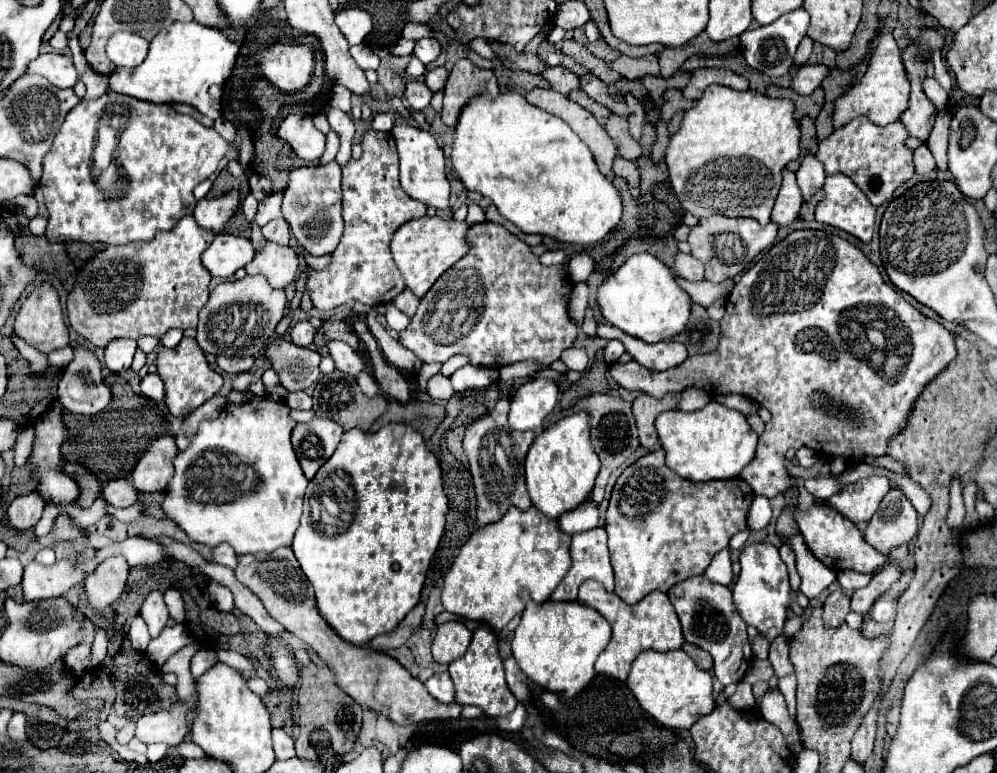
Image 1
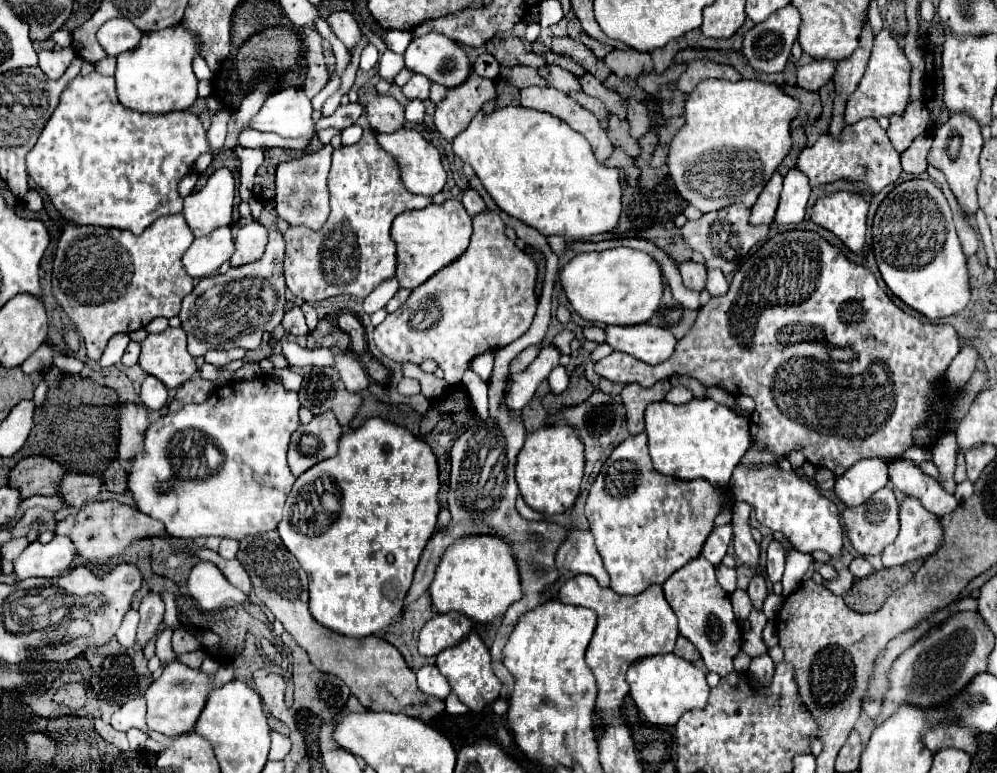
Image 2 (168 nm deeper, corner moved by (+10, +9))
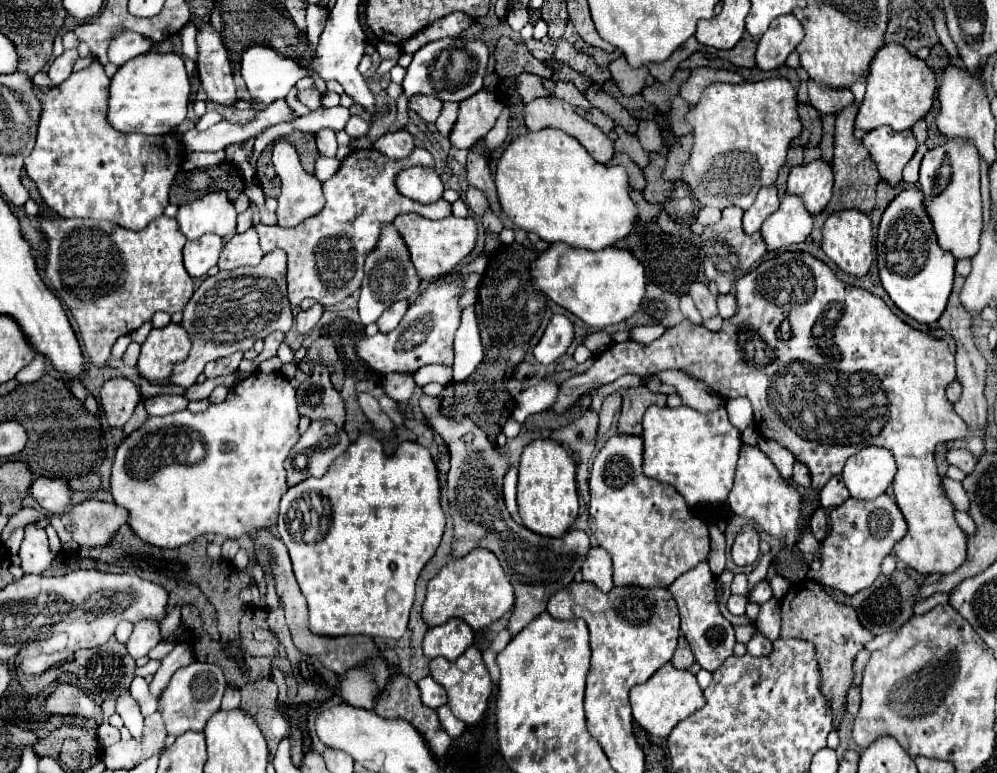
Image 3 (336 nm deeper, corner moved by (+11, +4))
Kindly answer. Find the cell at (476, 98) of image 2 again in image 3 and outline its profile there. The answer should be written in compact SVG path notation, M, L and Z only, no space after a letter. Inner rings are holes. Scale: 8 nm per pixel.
M487 89L477 91L459 103L457 121L449 133L449 143L457 149L469 149L475 141L487 135L503 111L503 103Z

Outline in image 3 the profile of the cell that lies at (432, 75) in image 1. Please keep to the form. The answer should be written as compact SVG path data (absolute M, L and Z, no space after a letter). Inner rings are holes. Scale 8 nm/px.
M443 103L443 109L441 109L441 113L439 113L437 121L435 121L439 133L445 135L445 137L449 135L451 127L453 127L453 123L457 119L457 107L459 107L457 103Z

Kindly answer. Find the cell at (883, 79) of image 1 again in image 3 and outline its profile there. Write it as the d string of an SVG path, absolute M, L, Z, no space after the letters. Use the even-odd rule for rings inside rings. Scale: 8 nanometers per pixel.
M885 43L871 61L867 75L867 93L863 97L863 103L859 105L855 127L865 131L877 129L881 125L889 125L897 131L911 129L913 123L925 117L931 109L935 85L935 75L931 73L925 61L917 59L897 43Z

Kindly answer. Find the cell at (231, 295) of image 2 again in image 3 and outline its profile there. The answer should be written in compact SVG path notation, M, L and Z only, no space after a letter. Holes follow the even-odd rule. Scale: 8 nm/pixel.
M285 251L265 253L263 261L255 267L239 267L231 271L219 271L215 277L207 277L193 297L183 307L183 329L191 339L191 353L185 363L177 365L171 375L171 383L191 387L205 363L219 357L229 357L235 351L249 351L257 339L265 339L273 331L287 333L293 327L291 305L285 287Z

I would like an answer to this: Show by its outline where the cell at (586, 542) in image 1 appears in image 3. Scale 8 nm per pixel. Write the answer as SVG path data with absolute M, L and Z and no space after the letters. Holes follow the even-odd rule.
M589 547L583 567L583 581L595 583L603 593L613 589L613 579L611 579L611 557L607 555L605 549L601 547Z

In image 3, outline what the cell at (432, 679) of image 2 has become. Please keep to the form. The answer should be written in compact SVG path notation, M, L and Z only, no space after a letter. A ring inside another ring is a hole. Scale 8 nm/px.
M431 675L423 677L419 683L419 691L421 691L421 701L423 705L431 707L431 709L439 709L441 705L447 703L447 695L445 689L441 685L437 685L435 679L431 679Z

